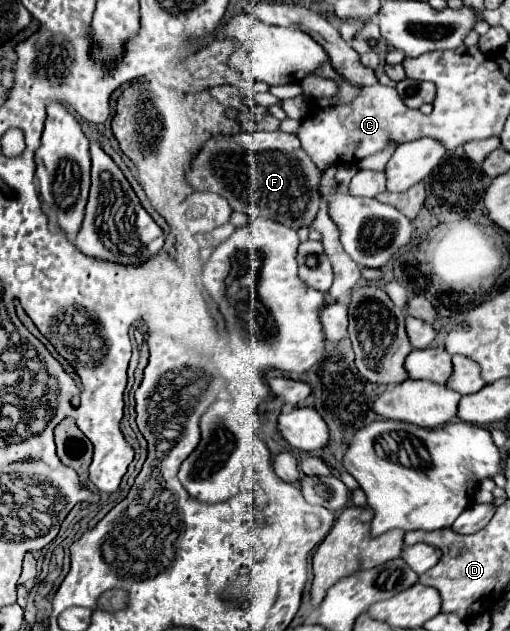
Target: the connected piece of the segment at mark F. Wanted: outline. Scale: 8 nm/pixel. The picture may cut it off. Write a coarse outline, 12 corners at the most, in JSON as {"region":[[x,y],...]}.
{"region":[[217,135],[195,191],[291,229],[311,227],[323,171],[297,135]]}

